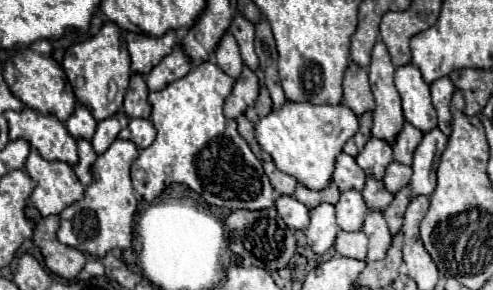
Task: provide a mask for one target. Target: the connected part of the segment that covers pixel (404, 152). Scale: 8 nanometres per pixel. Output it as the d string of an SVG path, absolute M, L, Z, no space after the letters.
M404 124L402 132L398 134L392 150L394 150L394 160L406 166L412 166L412 156L416 146L422 140L422 132L418 132L418 128L414 128L412 124Z

